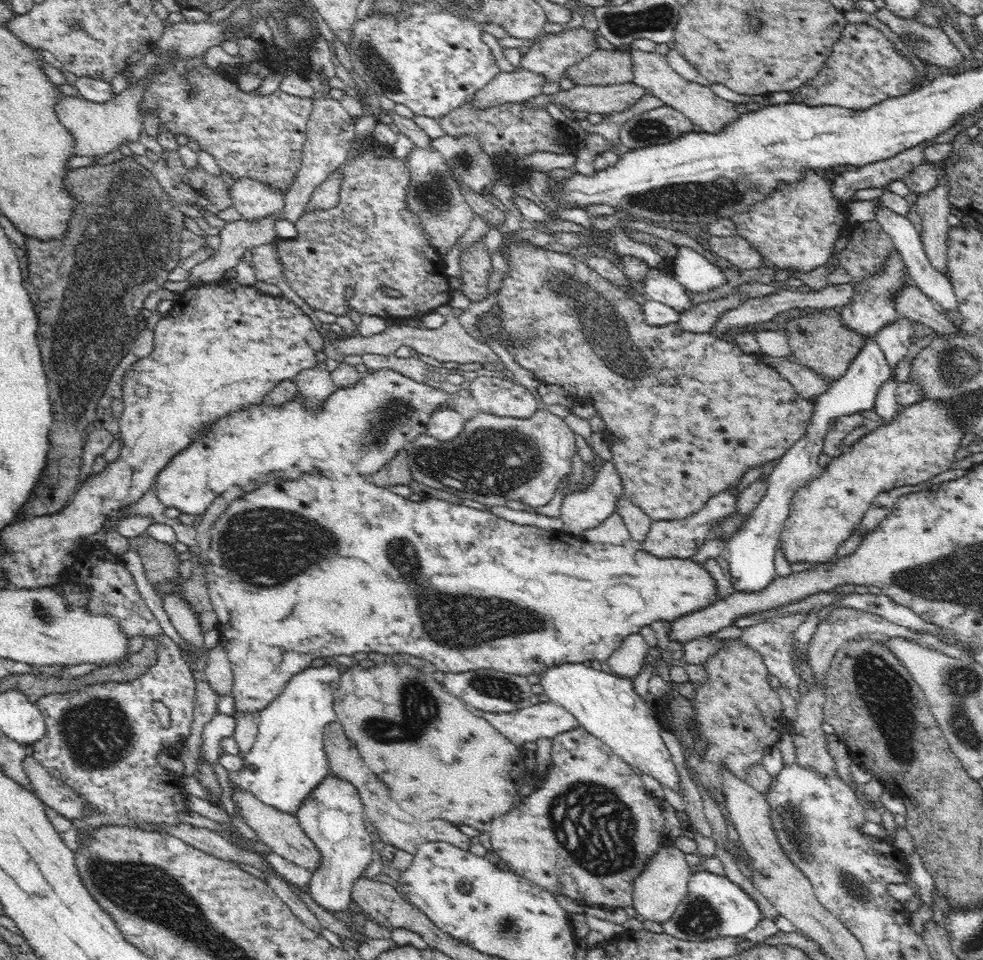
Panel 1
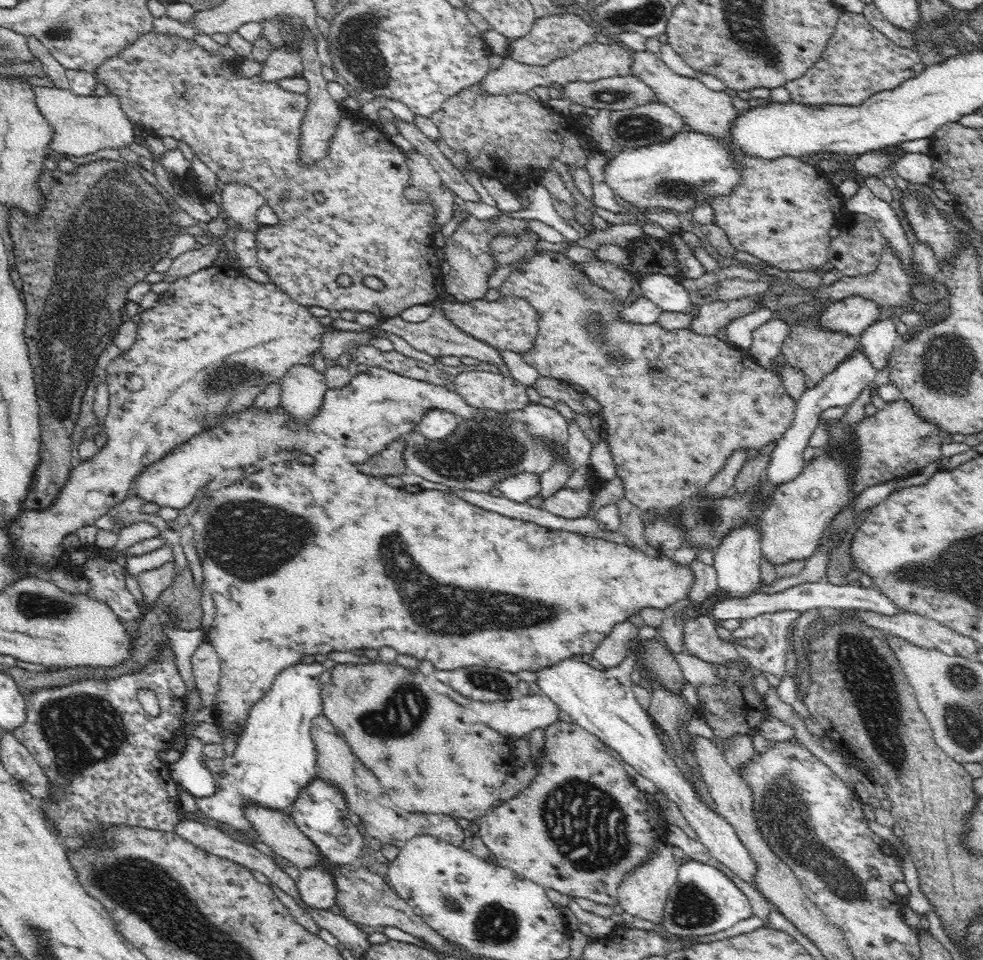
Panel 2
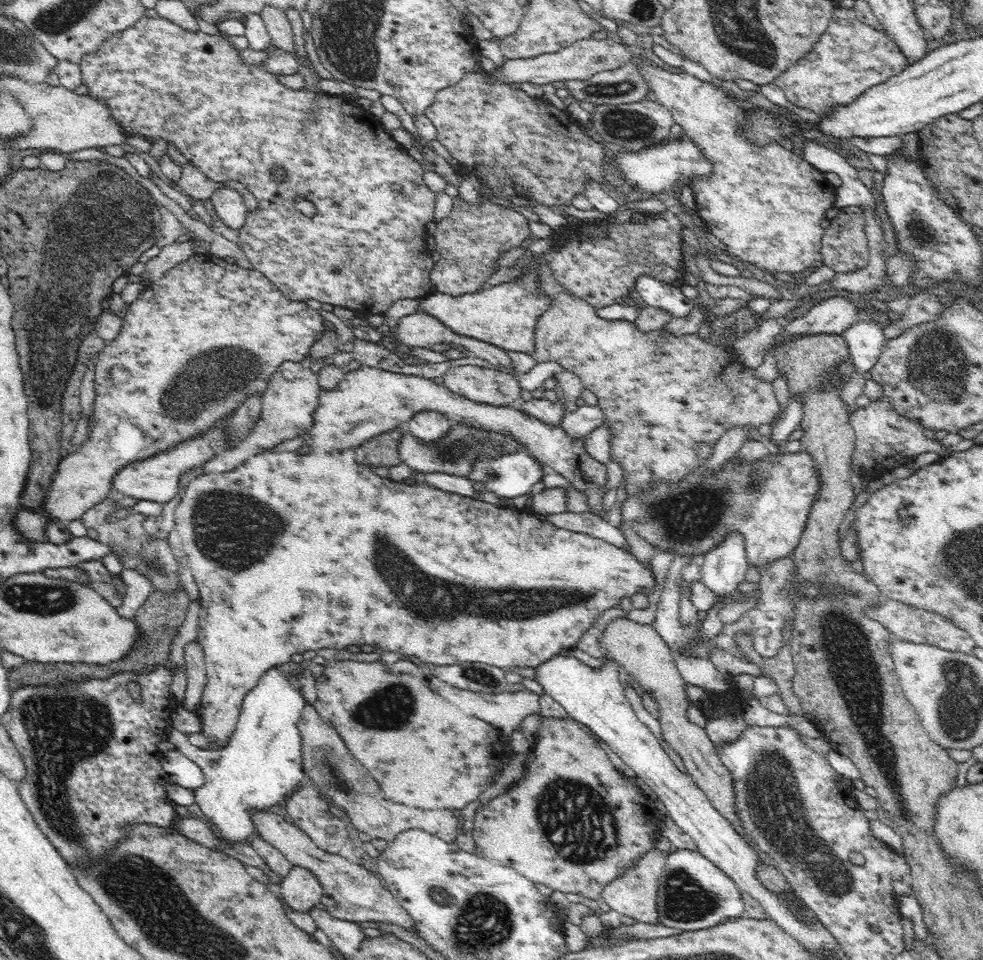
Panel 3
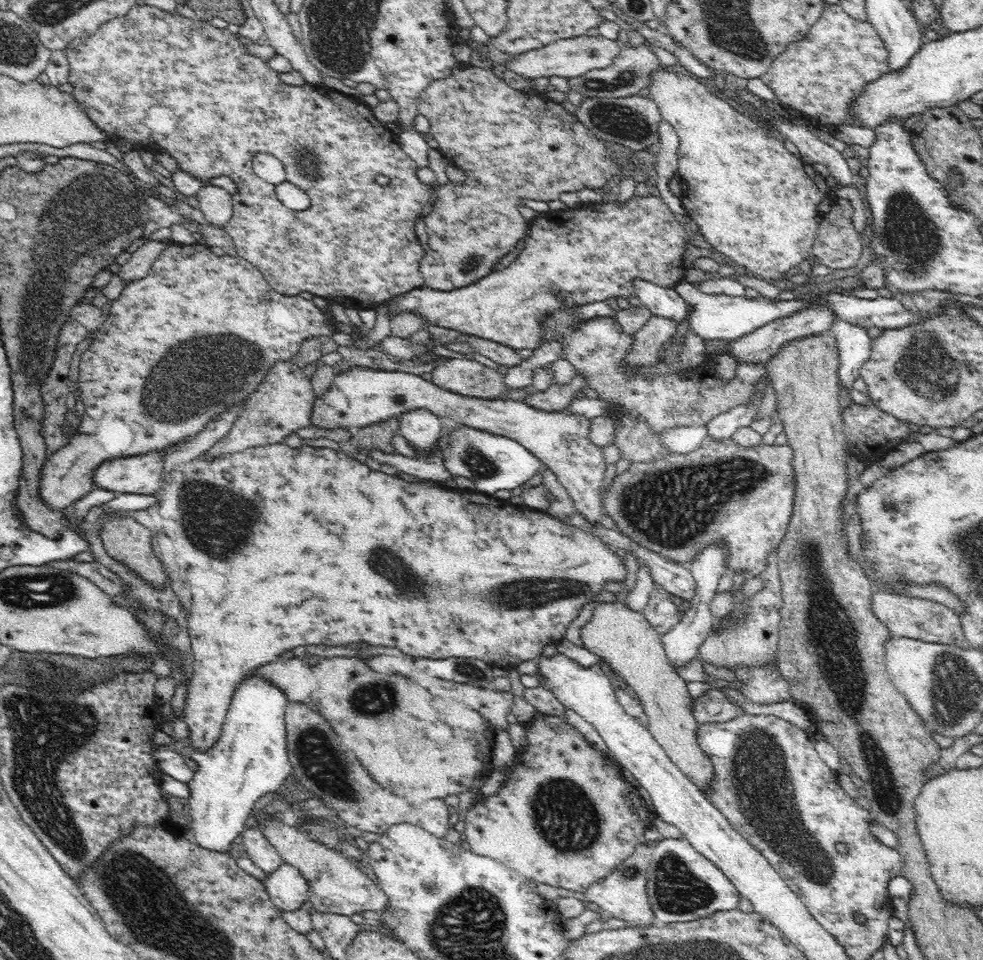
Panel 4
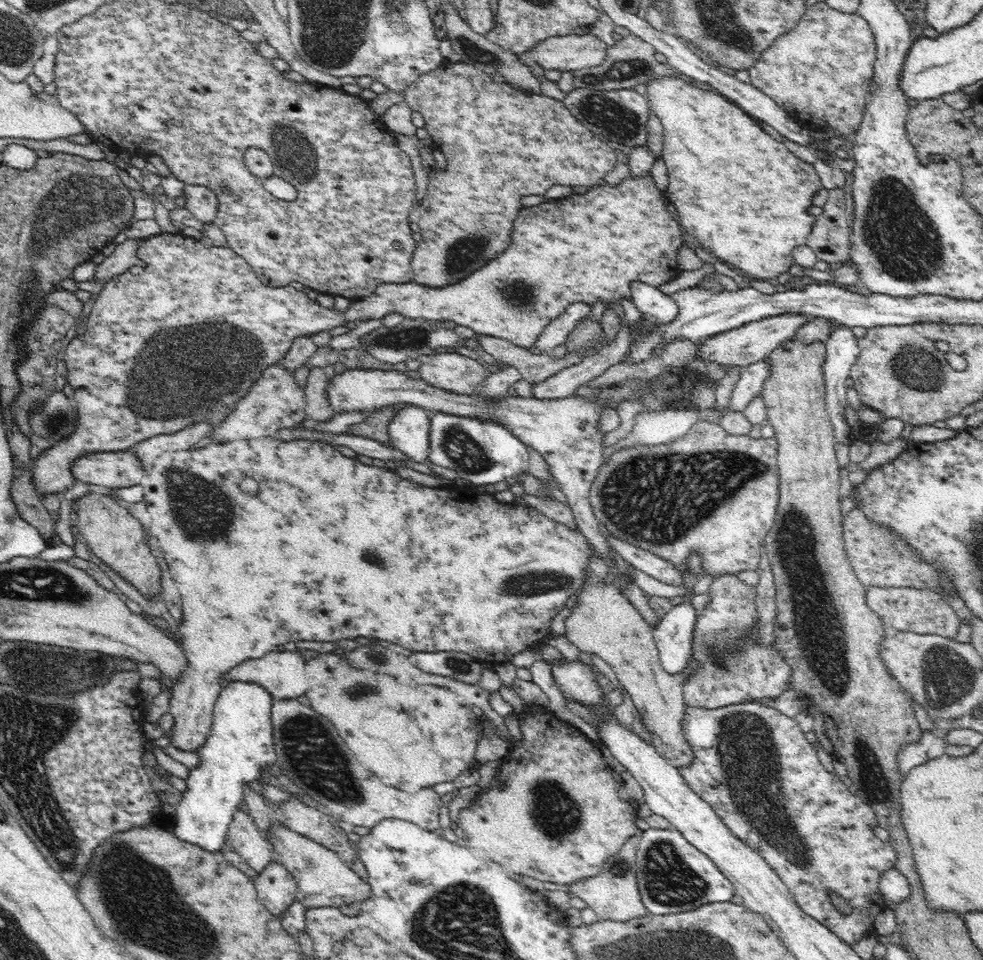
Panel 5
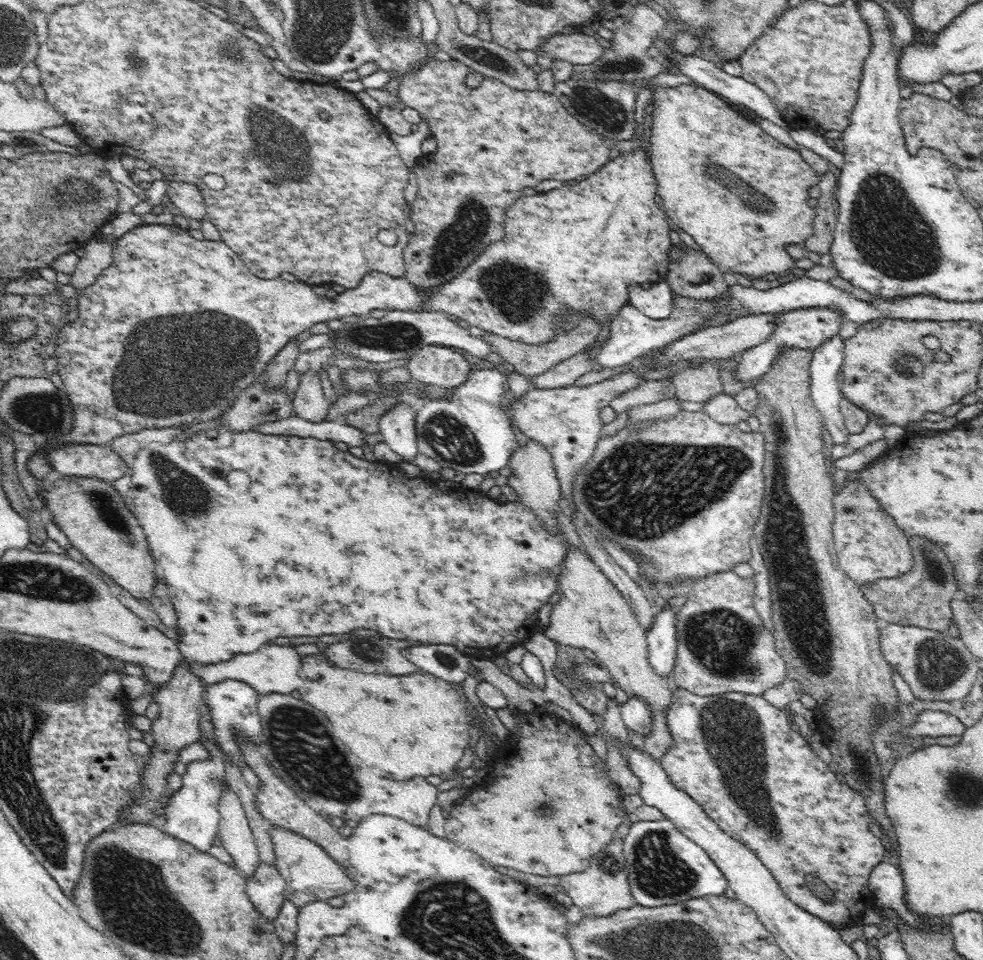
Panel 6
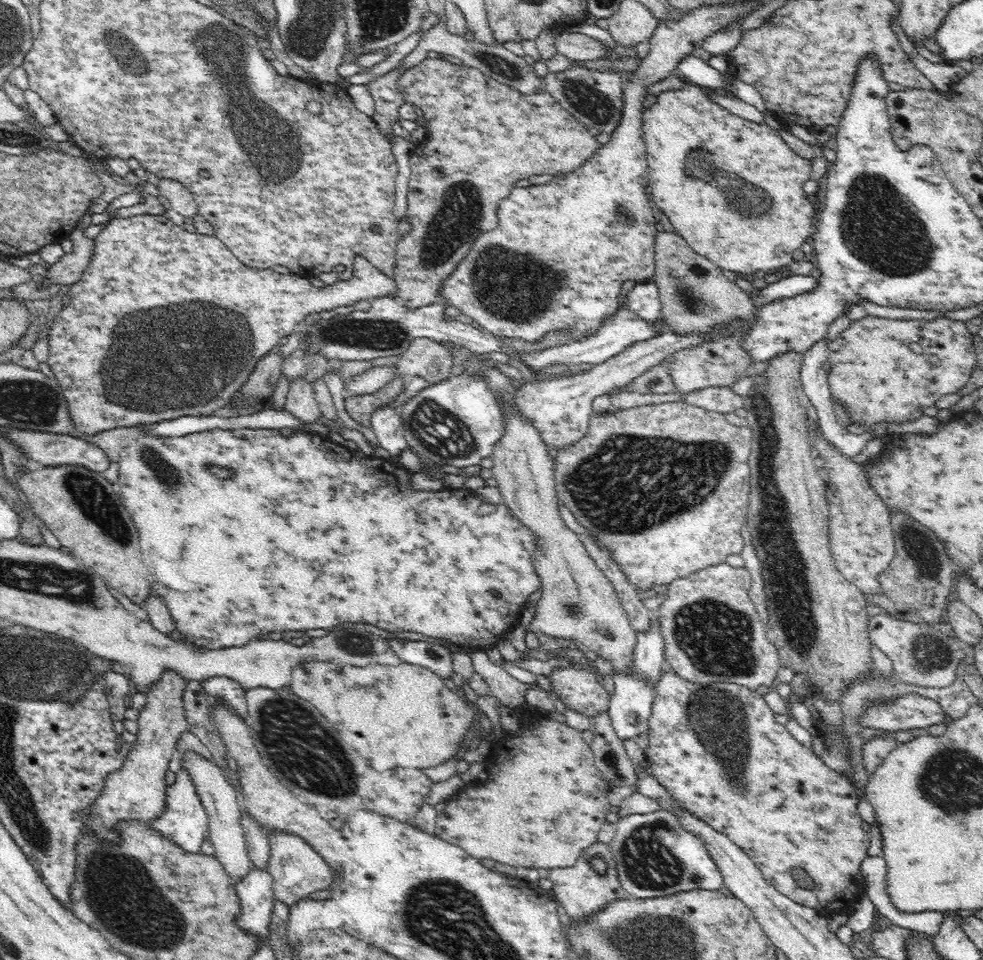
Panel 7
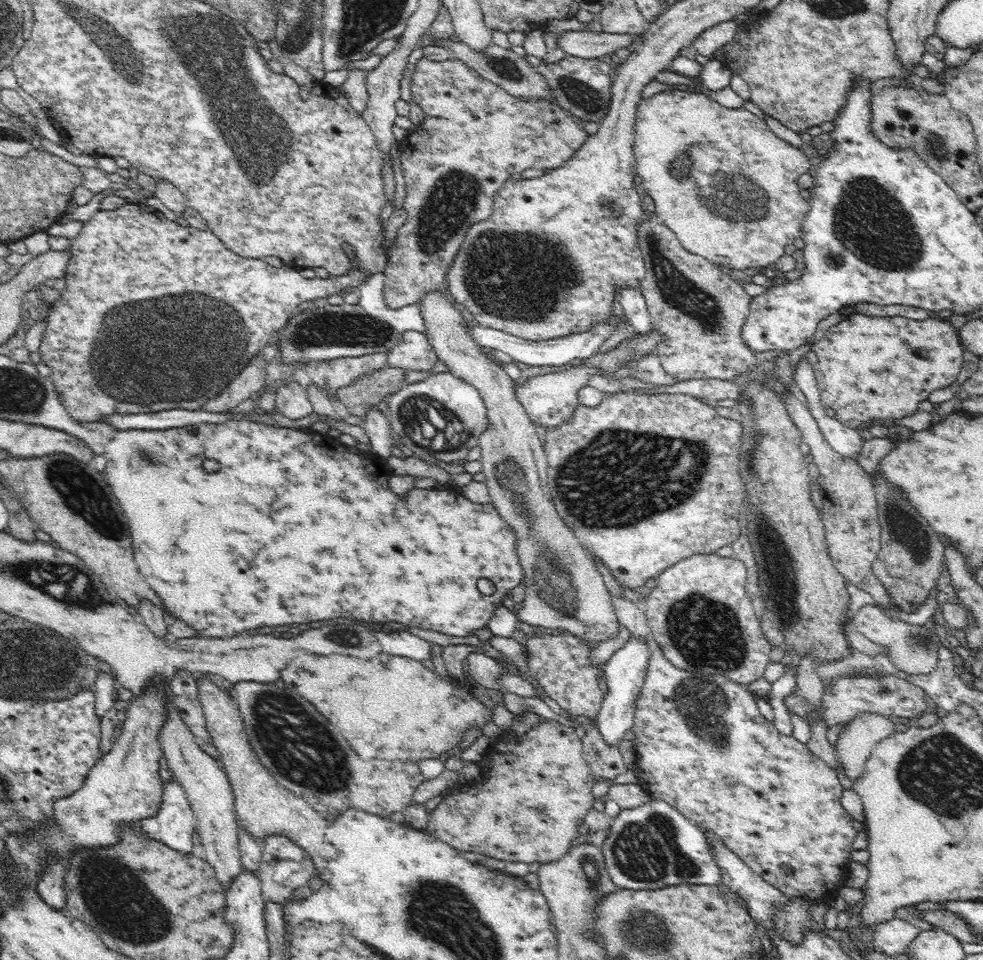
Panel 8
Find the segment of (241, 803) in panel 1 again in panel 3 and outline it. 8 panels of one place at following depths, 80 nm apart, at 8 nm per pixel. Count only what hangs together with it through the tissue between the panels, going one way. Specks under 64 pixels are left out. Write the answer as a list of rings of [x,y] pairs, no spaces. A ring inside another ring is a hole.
[[[254,809],[251,810],[250,819],[256,826],[256,836],[262,837],[264,841],[282,852],[294,867],[307,868],[314,876],[317,876],[319,882],[326,888],[326,894],[330,894],[332,900],[340,908],[348,908],[348,910],[356,908],[358,910],[352,914],[342,914],[340,918],[355,923],[383,922],[384,924],[402,926],[402,928],[419,935],[415,920],[409,915],[409,912],[396,901],[396,897],[380,883],[380,880],[372,871],[368,870],[364,863],[357,865],[341,855],[334,855],[320,849],[306,833],[290,822],[282,810]]]

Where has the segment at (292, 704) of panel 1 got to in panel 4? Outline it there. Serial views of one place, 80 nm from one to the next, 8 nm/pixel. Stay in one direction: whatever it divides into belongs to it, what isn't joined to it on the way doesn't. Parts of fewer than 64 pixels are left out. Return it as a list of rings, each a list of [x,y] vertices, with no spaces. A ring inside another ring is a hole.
[[[252,675],[245,683],[242,683],[236,689],[236,692],[232,697],[232,704],[230,705],[230,708],[228,709],[226,715],[226,722],[224,723],[222,734],[220,735],[218,742],[216,742],[216,744],[214,744],[212,748],[209,748],[208,750],[196,750],[195,748],[192,748],[189,745],[188,741],[180,741],[180,746],[182,746],[182,748],[180,748],[180,755],[183,755],[184,757],[194,761],[196,763],[196,766],[198,767],[198,770],[196,770],[196,776],[194,776],[192,782],[188,784],[188,787],[190,787],[190,799],[188,800],[188,802],[190,802],[189,814],[190,818],[192,819],[192,826],[190,826],[190,830],[186,828],[180,830],[183,836],[185,836],[190,841],[210,850],[216,850],[218,852],[233,851],[238,844],[238,838],[240,838],[242,832],[244,832],[244,830],[246,830],[246,827],[254,820],[256,814],[254,806],[256,806],[256,803],[262,800],[263,798],[270,796],[270,794],[278,794],[278,792],[283,788],[283,785],[287,782],[287,780],[289,780],[289,778],[296,778],[296,774],[294,777],[294,767],[292,767],[292,762],[290,762],[290,734],[287,730],[288,724],[285,721],[286,709],[293,702],[294,700],[290,700],[287,697],[287,694],[281,688],[278,688],[273,682],[270,682],[267,678],[264,678],[263,676]]]

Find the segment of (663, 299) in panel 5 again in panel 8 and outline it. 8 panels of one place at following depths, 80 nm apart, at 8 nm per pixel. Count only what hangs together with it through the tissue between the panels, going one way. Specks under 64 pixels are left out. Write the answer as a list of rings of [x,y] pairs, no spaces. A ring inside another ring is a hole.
[[[639,286],[625,288],[622,290],[622,308],[624,309],[624,318],[632,323],[637,335],[644,335],[652,332],[652,317],[648,303],[644,300],[644,295]]]

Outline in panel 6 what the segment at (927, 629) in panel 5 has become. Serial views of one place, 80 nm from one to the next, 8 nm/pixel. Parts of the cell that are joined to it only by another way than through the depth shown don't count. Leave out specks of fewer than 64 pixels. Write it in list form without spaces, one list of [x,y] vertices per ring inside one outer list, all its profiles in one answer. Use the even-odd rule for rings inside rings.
[[[922,537],[908,539],[919,559],[919,569],[897,579],[882,579],[871,584],[862,584],[863,595],[882,622],[944,633],[955,624],[951,601],[954,600],[952,596],[956,594],[958,584],[953,565],[940,546]]]

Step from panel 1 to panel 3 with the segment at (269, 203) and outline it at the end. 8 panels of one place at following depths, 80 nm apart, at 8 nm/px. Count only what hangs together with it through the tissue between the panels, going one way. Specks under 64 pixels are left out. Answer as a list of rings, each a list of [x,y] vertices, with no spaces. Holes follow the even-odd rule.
[[[222,185],[208,200],[220,216],[220,220],[230,228],[240,228],[245,224],[248,212],[242,193],[233,187]]]

